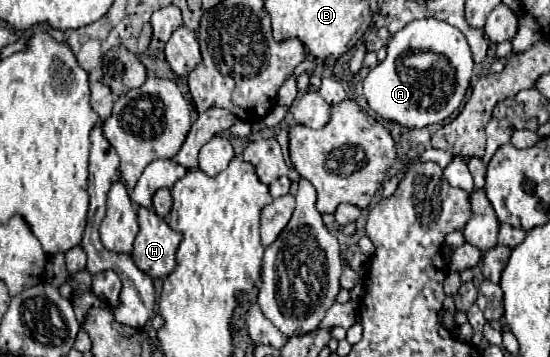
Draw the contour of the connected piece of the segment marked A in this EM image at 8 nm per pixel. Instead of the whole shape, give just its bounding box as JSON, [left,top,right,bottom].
[364,18,474,128]

